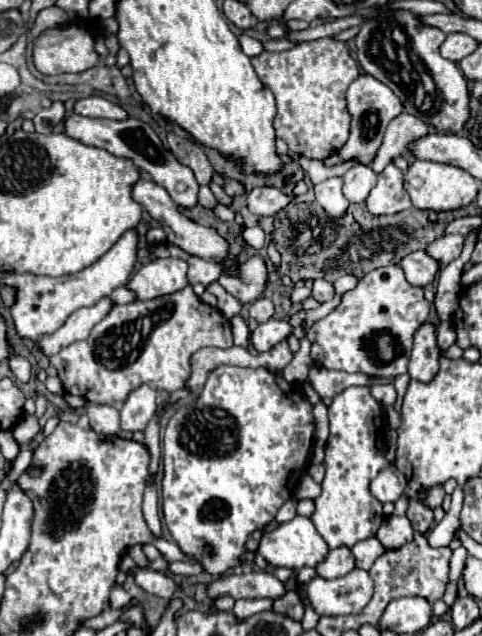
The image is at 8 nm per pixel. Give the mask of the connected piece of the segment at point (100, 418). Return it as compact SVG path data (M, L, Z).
M85 402L85 412L87 412L89 424L91 424L91 428L93 428L95 432L99 432L99 434L109 434L109 436L117 436L117 434L121 432L117 408L107 406L107 404Z

